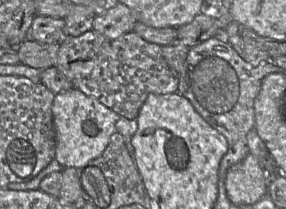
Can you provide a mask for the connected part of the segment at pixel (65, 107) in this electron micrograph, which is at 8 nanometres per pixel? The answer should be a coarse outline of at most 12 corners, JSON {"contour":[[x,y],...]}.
{"contour":[[76,87],[55,94],[55,159],[83,167],[121,117]]}

